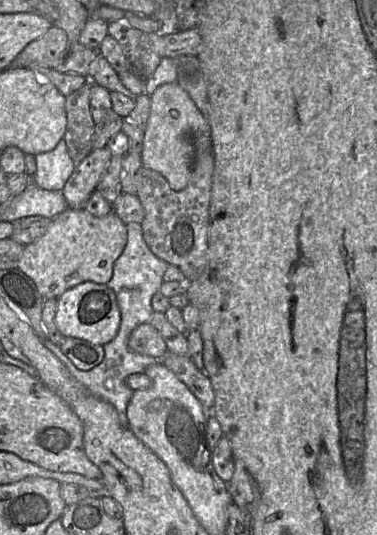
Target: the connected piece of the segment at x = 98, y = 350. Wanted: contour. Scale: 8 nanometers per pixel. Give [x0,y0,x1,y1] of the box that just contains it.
[60,336,104,371]

